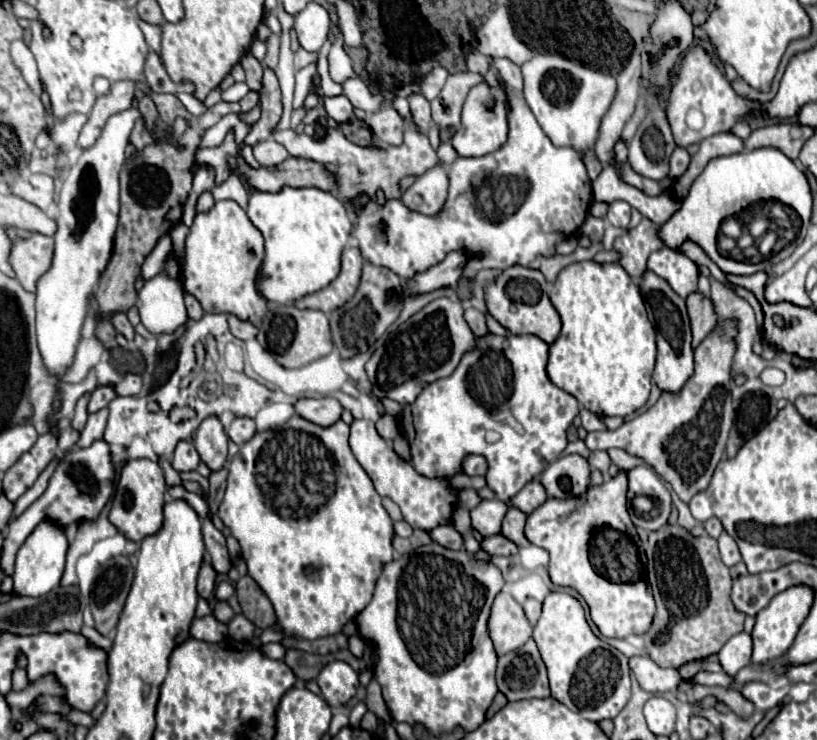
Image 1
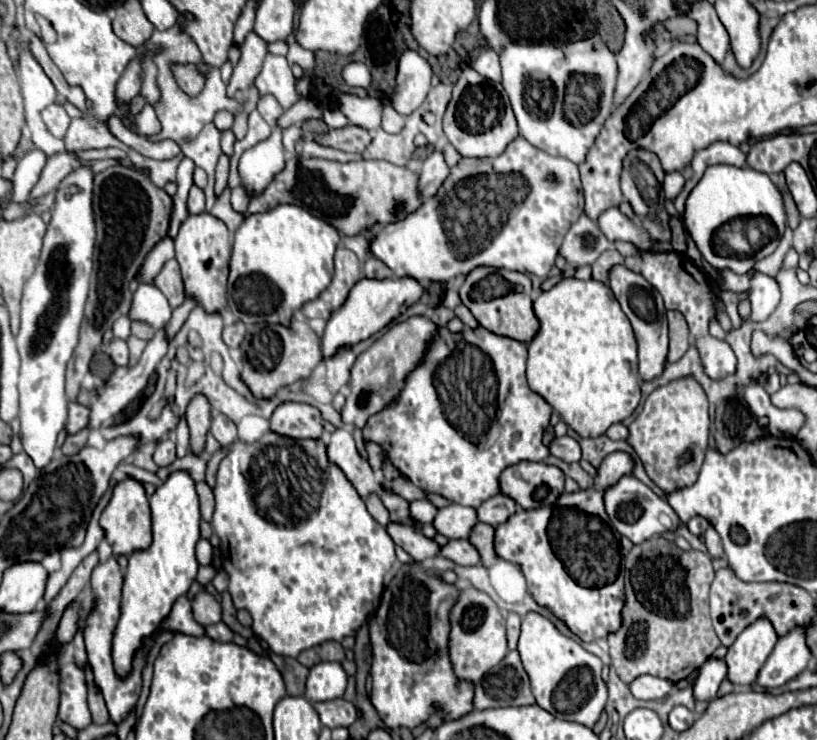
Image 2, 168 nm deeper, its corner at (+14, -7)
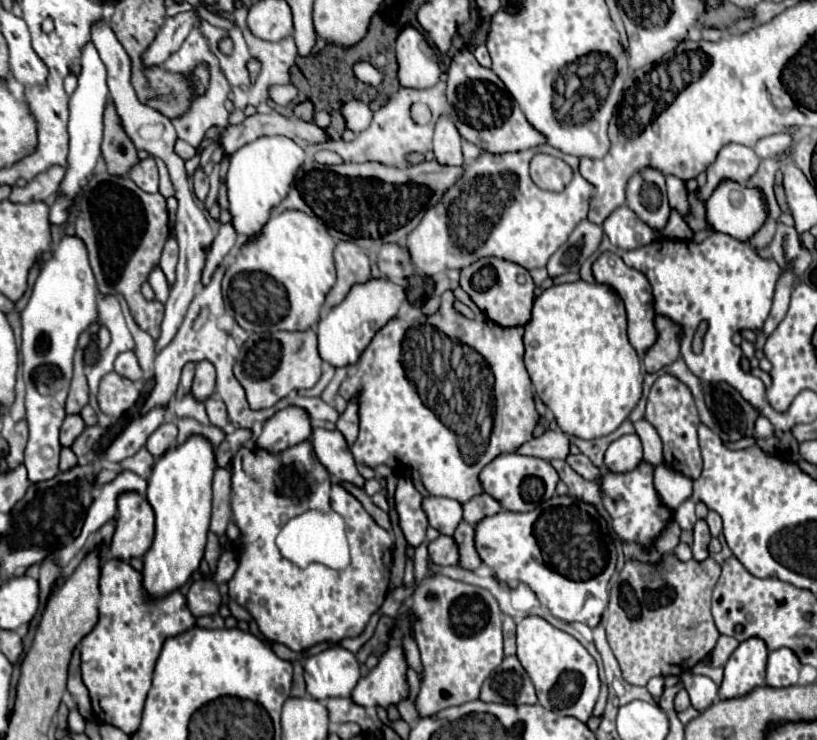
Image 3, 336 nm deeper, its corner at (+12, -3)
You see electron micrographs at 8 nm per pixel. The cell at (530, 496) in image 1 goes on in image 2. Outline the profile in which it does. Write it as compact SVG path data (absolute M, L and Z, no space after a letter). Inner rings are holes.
M499 493L499 495L493 495L491 499L483 501L475 511L477 511L477 519L481 523L497 527L497 525L505 523L505 519L509 519L509 515L513 515L517 511L517 505L513 503L513 499Z

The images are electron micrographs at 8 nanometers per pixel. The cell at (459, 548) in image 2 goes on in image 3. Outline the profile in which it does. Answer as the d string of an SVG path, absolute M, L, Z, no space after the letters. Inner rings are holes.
M439 535L429 543L429 559L437 565L457 565L459 563L459 545L453 537Z

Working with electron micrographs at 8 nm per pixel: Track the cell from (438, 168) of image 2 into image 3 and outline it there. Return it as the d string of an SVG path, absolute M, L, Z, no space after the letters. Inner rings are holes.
M441 117L435 125L433 153L435 153L435 161L439 165L455 165L455 167L463 165L461 135L457 133L455 125L447 117Z

